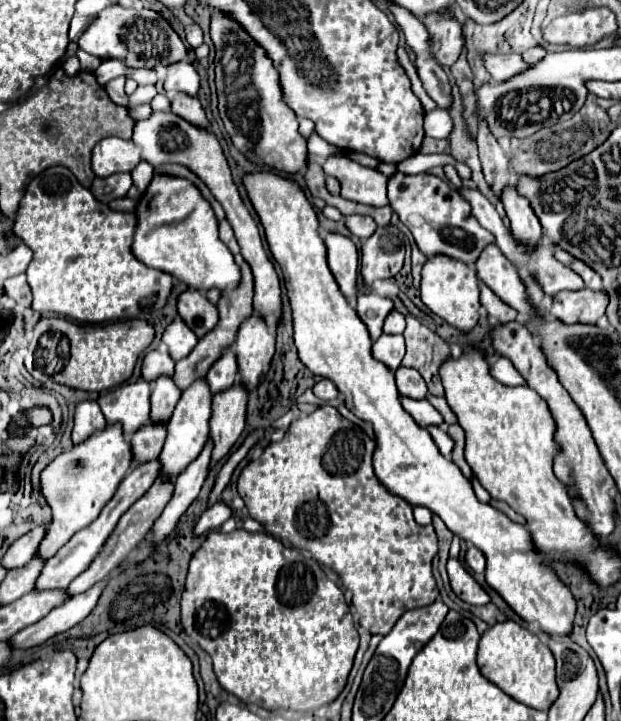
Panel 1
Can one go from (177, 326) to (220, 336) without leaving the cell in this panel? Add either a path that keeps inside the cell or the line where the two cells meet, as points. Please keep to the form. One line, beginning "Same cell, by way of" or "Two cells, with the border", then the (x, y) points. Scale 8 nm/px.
Two cells, with the border (176, 362), (179, 362), (183, 357), (187, 357), (191, 353), (198, 343), (198, 338)

